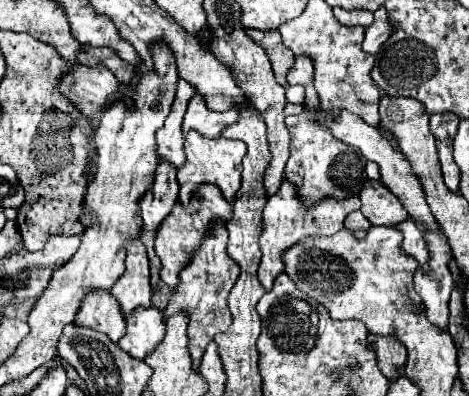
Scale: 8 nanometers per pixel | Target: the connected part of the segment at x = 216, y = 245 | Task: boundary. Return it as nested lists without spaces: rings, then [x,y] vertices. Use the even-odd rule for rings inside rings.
[[[223,221],[213,223],[213,233],[203,239],[201,249],[195,253],[195,259],[183,273],[179,273],[179,289],[175,289],[167,309],[165,309],[165,321],[177,313],[187,313],[189,319],[189,353],[193,359],[193,369],[199,371],[201,357],[207,349],[207,345],[213,341],[217,333],[225,333],[231,327],[231,313],[227,307],[227,295],[231,293],[231,287],[235,285],[239,277],[239,265],[227,255],[227,229]]]

